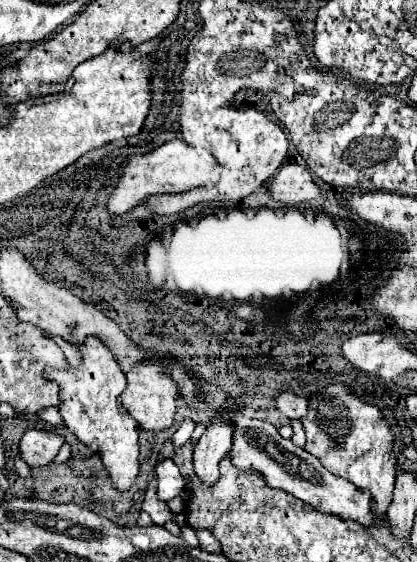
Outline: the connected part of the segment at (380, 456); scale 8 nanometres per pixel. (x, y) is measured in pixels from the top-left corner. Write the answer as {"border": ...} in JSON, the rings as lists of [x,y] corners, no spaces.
{"border":[[[331,384],[325,392],[309,400],[309,414],[301,422],[307,434],[307,452],[317,456],[331,474],[371,492],[371,512],[383,516],[391,504],[397,470],[393,456],[393,434],[379,408],[351,396],[343,384]]]}

